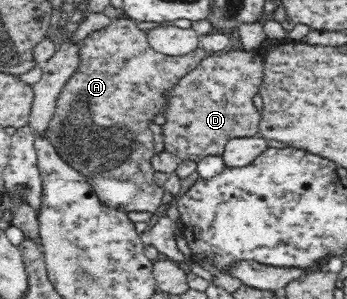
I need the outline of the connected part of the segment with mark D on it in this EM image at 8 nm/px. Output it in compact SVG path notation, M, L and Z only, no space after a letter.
M238 49L205 56L177 85L165 91L167 109L159 134L164 150L179 160L198 162L202 156L222 154L230 138L257 136L261 114L253 104L253 95L261 83L263 56L258 51Z

